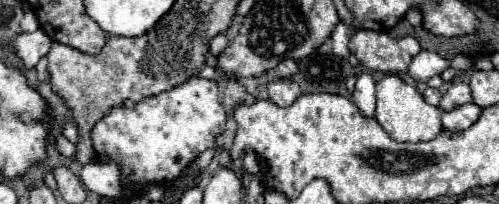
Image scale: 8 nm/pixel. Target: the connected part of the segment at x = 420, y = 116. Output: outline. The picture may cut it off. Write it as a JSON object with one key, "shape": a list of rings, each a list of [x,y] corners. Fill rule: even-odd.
{"shape":[[[387,74],[375,84],[377,88],[377,110],[375,110],[375,120],[381,124],[381,128],[395,138],[397,142],[421,142],[421,140],[431,140],[435,138],[441,130],[443,124],[439,122],[441,110],[437,106],[431,106],[423,100],[423,96],[415,90],[415,86],[405,84],[397,74]]]}

